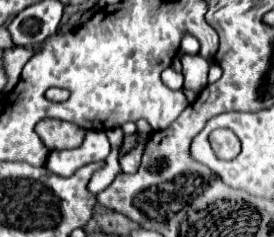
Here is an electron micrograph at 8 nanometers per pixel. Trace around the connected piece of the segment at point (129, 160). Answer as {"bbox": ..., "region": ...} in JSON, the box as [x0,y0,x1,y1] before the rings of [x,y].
{"bbox":[120,144,144,174],"region":[[[138,144],[138,146],[134,146],[130,152],[126,152],[126,154],[120,158],[122,172],[128,172],[128,174],[136,172],[136,168],[140,166],[142,154],[144,154],[144,146],[142,146],[142,144]]]}

